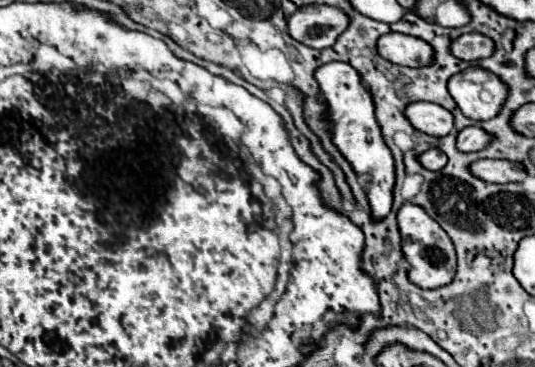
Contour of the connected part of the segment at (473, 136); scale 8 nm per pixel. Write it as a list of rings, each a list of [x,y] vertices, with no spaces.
[[[465,127],[457,135],[457,149],[459,151],[481,151],[491,143],[491,133],[481,127]]]

